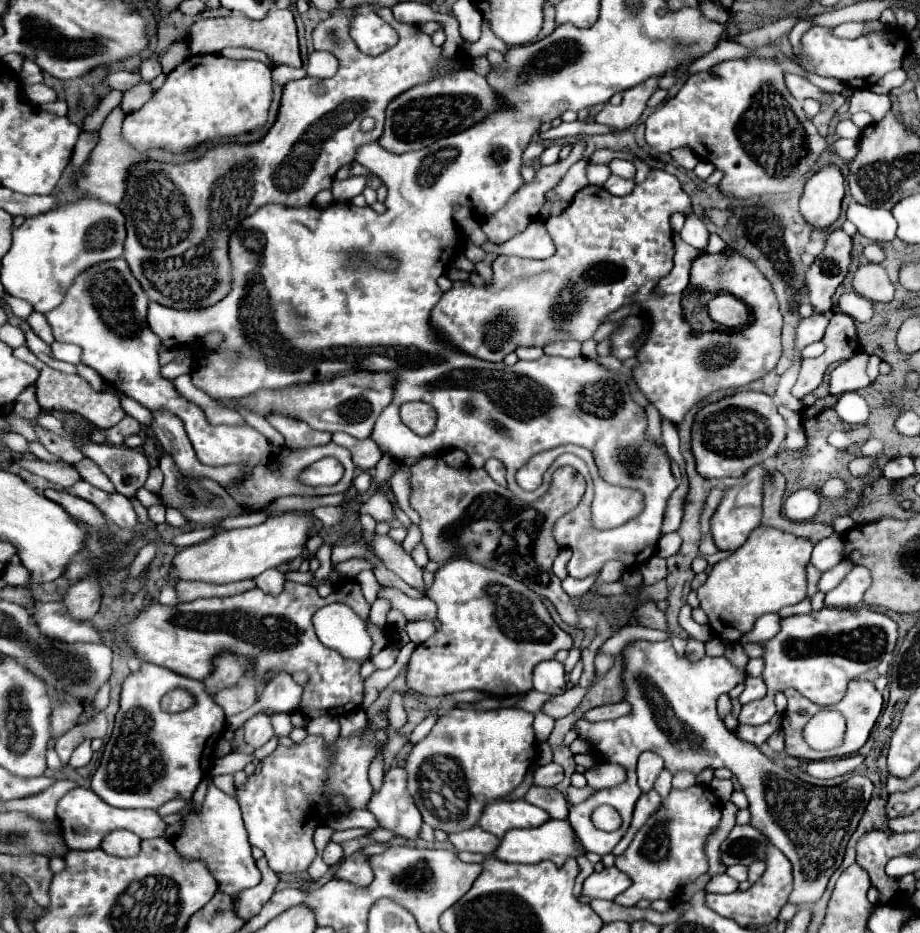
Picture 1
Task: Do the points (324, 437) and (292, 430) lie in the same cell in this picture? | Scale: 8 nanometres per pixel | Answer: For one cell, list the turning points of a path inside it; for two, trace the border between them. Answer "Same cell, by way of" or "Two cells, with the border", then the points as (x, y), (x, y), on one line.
Same cell, by way of (307, 442)

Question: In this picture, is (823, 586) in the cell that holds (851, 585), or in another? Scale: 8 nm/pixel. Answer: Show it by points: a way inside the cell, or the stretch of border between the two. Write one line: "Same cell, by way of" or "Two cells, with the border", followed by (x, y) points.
Two cells, with the border (825, 593), (836, 588), (854, 569), (855, 565)

